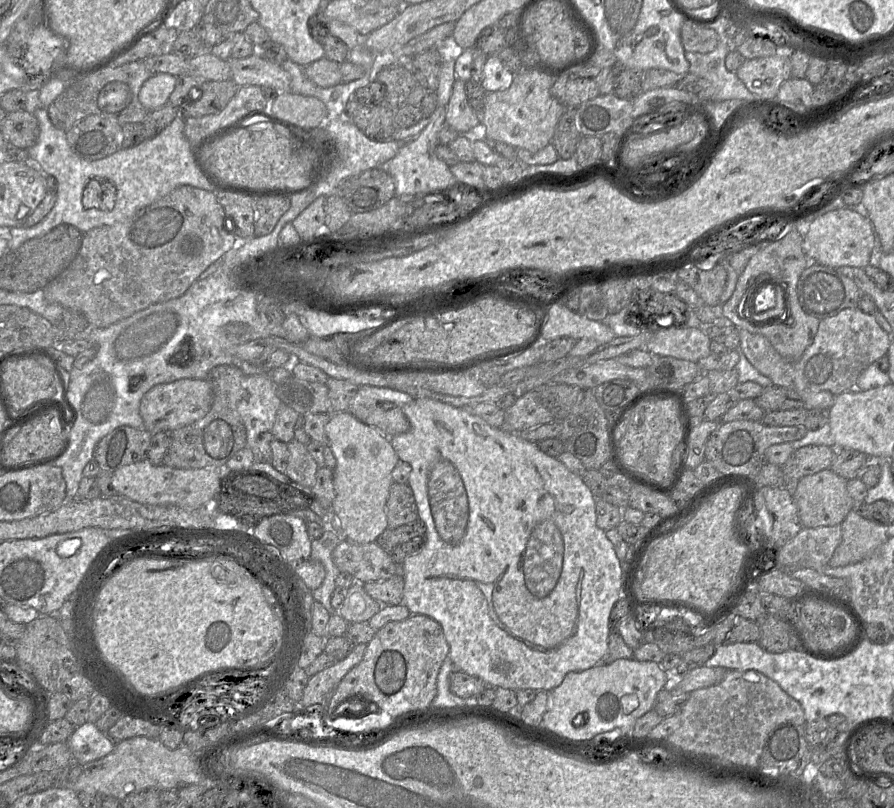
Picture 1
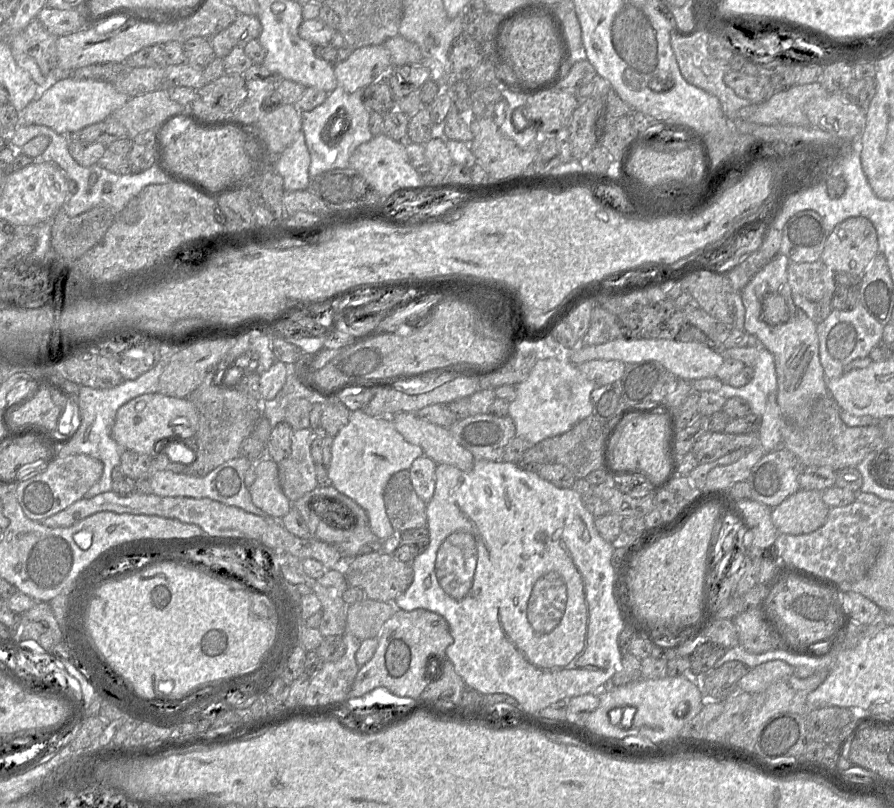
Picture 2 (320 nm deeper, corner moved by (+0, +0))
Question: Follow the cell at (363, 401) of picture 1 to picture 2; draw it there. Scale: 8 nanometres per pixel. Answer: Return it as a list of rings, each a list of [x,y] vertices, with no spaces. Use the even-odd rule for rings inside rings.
[[[413,412],[389,417],[408,442],[420,446],[424,455],[437,464],[449,464],[462,471],[473,468],[473,454],[456,441],[449,428],[423,420]]]

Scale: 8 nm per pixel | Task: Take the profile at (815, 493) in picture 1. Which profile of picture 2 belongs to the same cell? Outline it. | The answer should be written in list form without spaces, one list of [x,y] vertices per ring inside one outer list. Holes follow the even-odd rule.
[[[800,489],[772,509],[771,519],[779,534],[803,535],[809,534],[819,529],[826,522],[829,510],[830,508],[824,503],[822,499],[822,492],[817,490]]]

